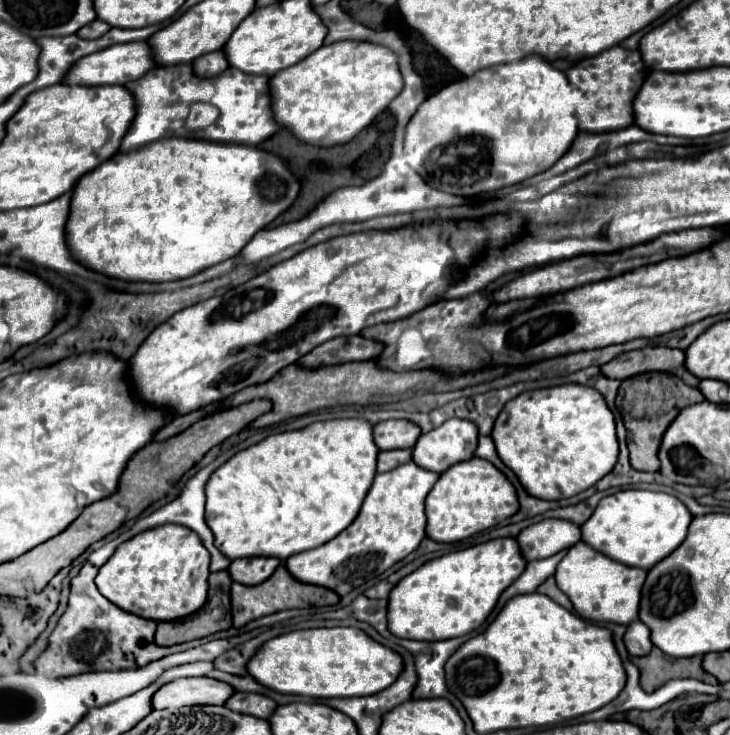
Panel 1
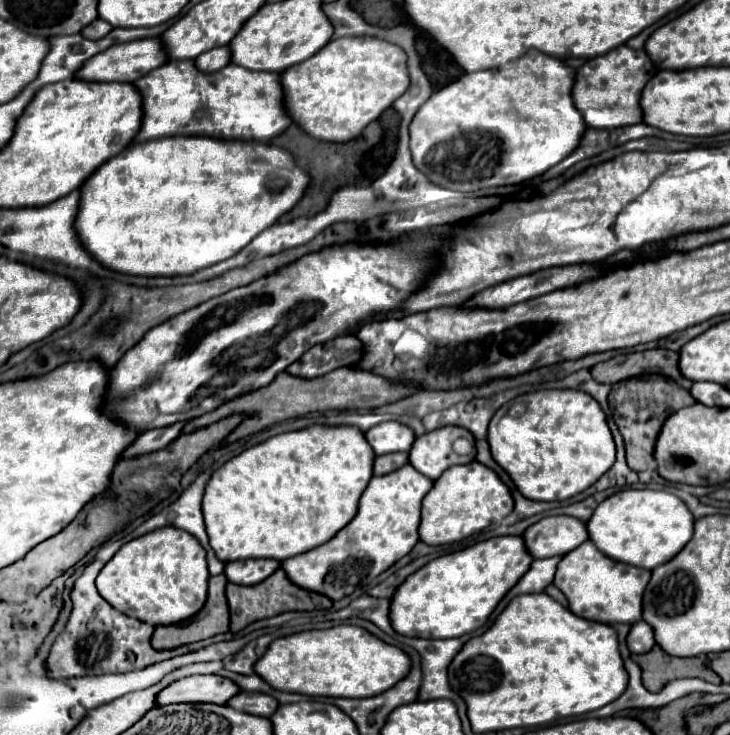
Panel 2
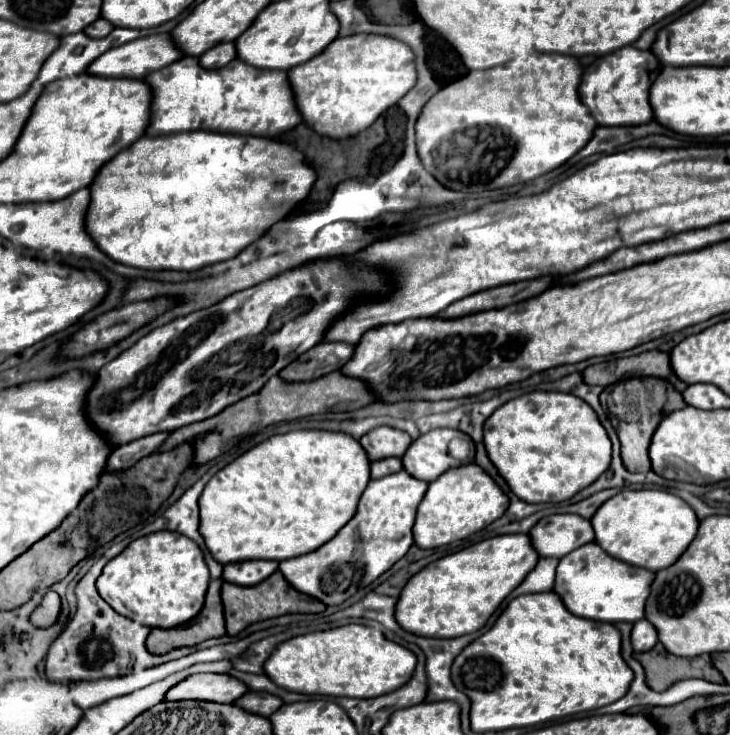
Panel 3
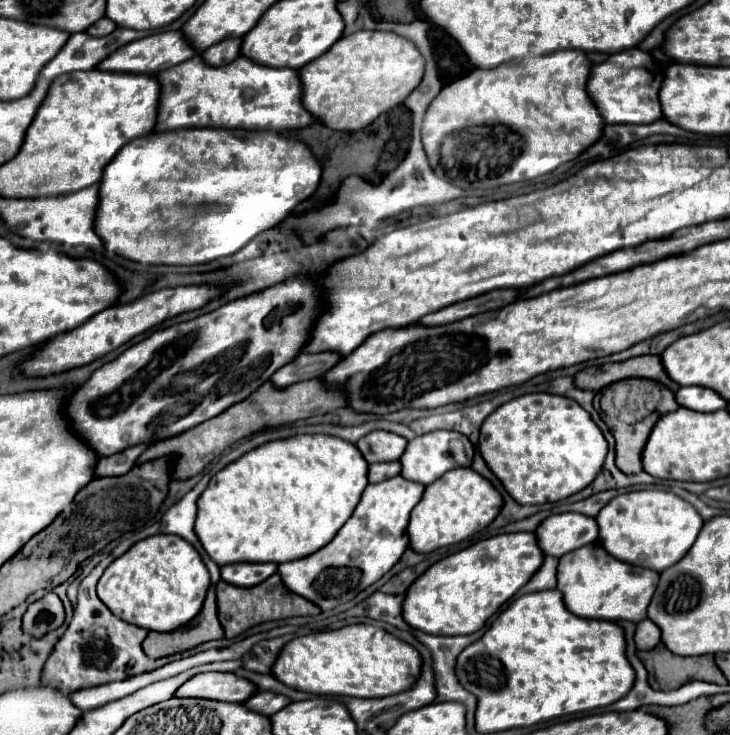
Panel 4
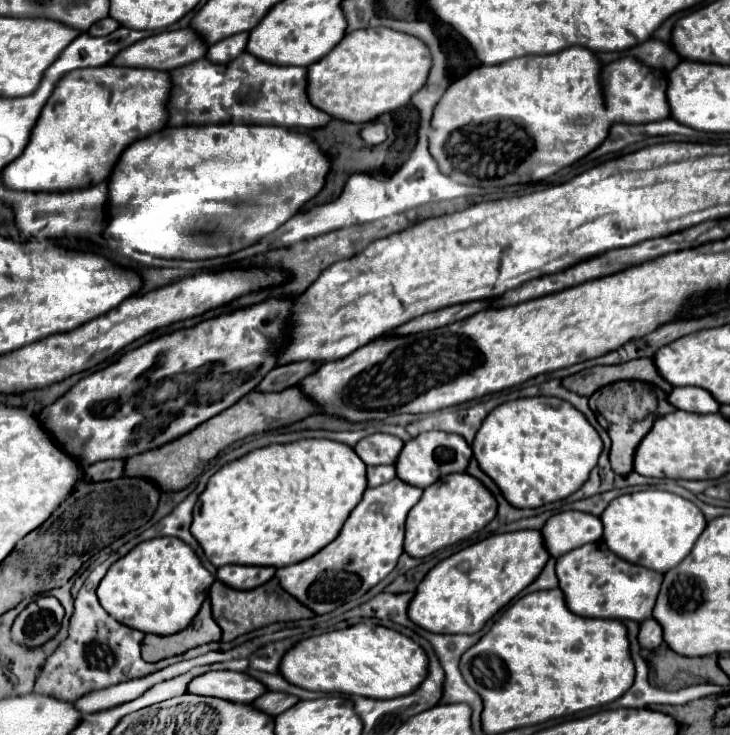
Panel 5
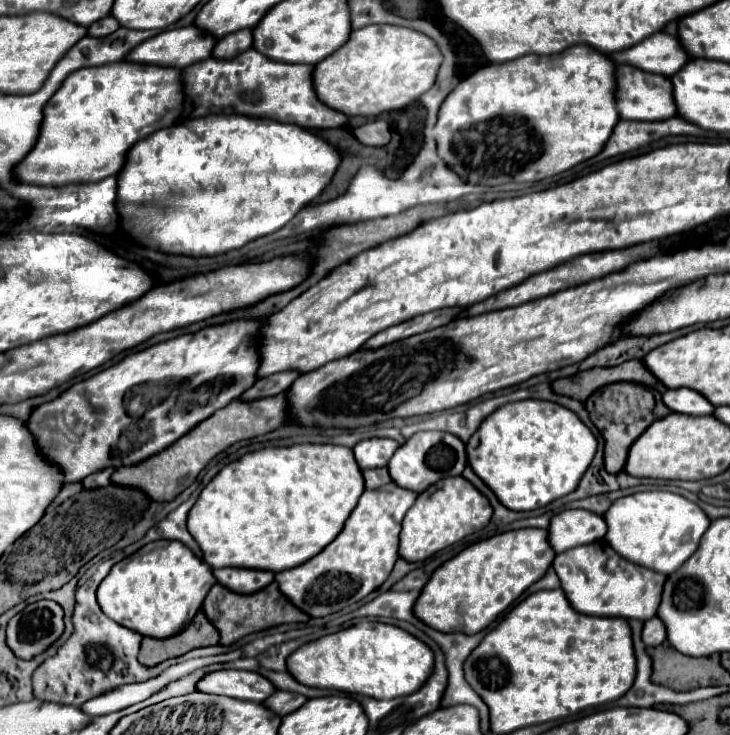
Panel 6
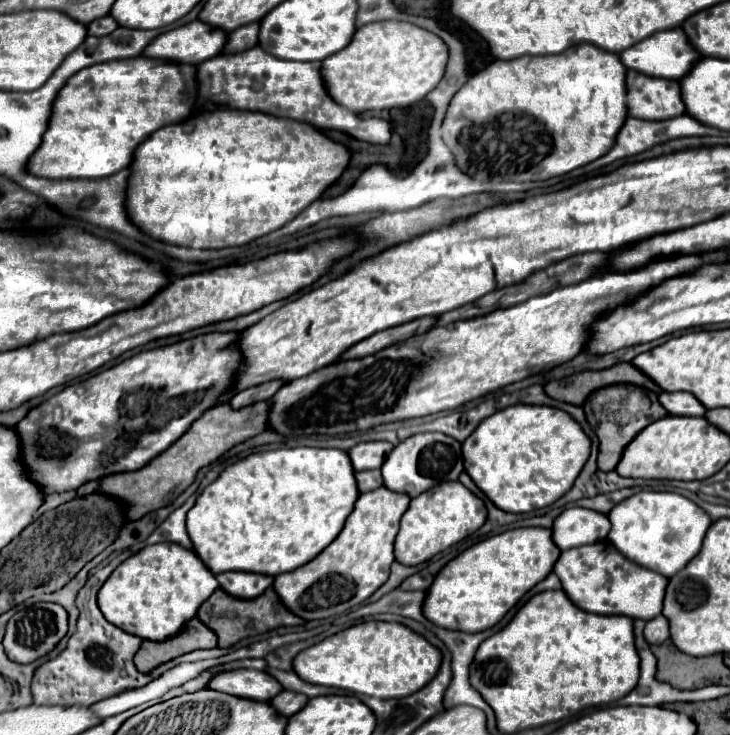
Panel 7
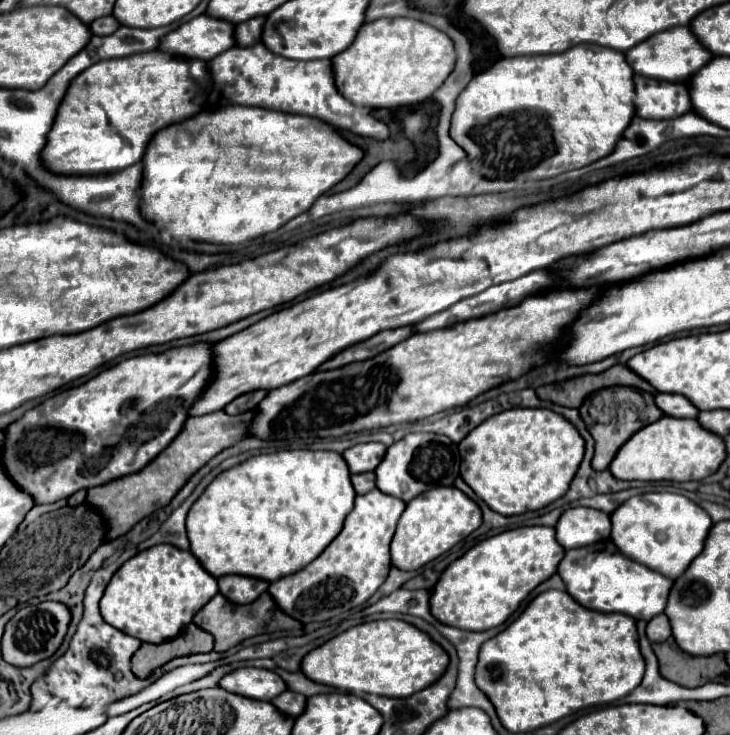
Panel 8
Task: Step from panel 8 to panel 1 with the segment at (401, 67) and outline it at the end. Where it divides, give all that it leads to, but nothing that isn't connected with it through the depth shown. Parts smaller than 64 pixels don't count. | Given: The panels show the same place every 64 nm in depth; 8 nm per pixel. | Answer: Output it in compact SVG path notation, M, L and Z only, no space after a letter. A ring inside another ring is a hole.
M344 40L318 48L304 62L284 68L270 80L274 118L298 140L314 146L350 142L402 92L398 54L374 42Z

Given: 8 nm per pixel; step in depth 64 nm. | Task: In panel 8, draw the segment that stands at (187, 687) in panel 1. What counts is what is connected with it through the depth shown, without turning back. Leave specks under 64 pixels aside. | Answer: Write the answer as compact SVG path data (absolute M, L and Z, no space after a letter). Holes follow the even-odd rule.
M238 668L232 674L226 674L220 680L220 686L228 692L268 702L288 688L276 672L264 668Z

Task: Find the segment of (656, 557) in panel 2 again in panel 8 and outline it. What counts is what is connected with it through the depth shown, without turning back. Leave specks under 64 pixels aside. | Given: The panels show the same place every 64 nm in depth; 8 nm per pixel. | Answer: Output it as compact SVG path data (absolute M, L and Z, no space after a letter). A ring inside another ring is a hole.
M650 492L632 496L620 504L612 514L612 540L632 560L664 572L664 576L676 580L686 572L690 562L702 552L704 540L712 528L712 518L698 504L682 494Z

